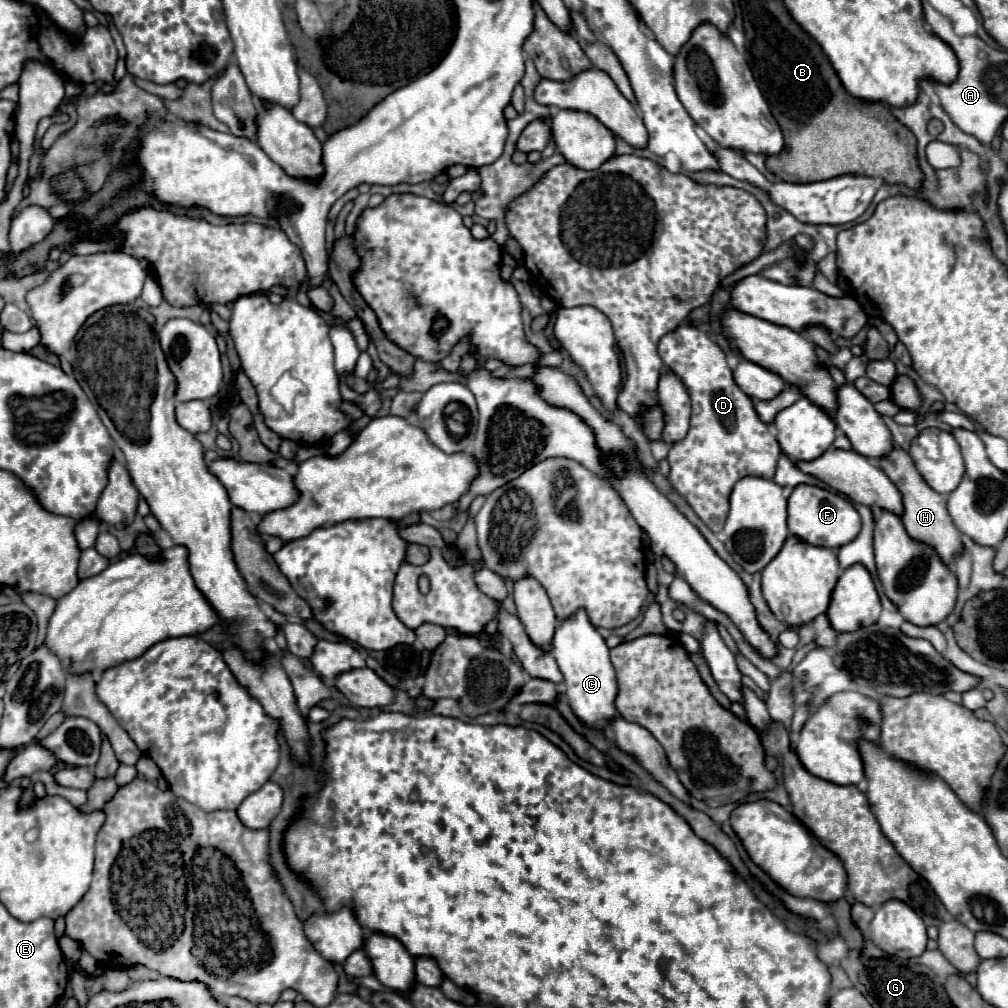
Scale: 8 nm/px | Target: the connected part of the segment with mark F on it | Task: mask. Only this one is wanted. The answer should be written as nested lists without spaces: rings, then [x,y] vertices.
[[[809,484],[795,486],[789,496],[787,514],[789,514],[787,516],[789,532],[793,536],[799,536],[803,542],[813,544],[813,546],[839,548],[845,542],[851,542],[861,530],[861,516],[857,514],[853,504],[845,496],[841,496],[839,492],[819,488],[819,486],[809,486]]]

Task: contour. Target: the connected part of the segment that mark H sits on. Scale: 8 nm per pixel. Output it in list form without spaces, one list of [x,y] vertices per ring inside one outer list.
[[[895,448],[891,454],[883,456],[879,460],[879,468],[889,476],[889,480],[899,488],[899,492],[903,494],[903,506],[905,512],[901,516],[907,534],[915,540],[915,542],[923,542],[927,546],[931,546],[943,564],[949,564],[953,558],[957,558],[963,552],[963,536],[961,532],[955,528],[949,512],[947,512],[947,504],[945,504],[945,496],[937,494],[933,488],[927,486],[927,482],[921,478],[921,474],[917,476],[917,468],[911,460],[911,456],[907,452],[903,452],[901,448]]]

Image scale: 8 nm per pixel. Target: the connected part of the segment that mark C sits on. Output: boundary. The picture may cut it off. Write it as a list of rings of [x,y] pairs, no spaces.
[[[577,610],[571,618],[557,624],[551,654],[557,660],[557,666],[565,678],[563,680],[565,696],[569,700],[573,714],[587,728],[595,728],[601,732],[607,730],[617,714],[615,696],[619,688],[617,688],[615,668],[609,660],[609,648],[601,638],[601,634],[591,626],[585,610]]]

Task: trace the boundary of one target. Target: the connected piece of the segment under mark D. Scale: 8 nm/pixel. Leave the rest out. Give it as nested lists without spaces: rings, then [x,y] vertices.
[[[681,324],[661,338],[659,354],[663,364],[685,382],[693,402],[691,428],[681,442],[673,444],[667,456],[671,464],[671,486],[713,532],[721,532],[735,482],[745,476],[773,478],[781,456],[779,442],[769,434],[767,424],[759,420],[751,398],[735,384],[725,352],[705,332]]]

